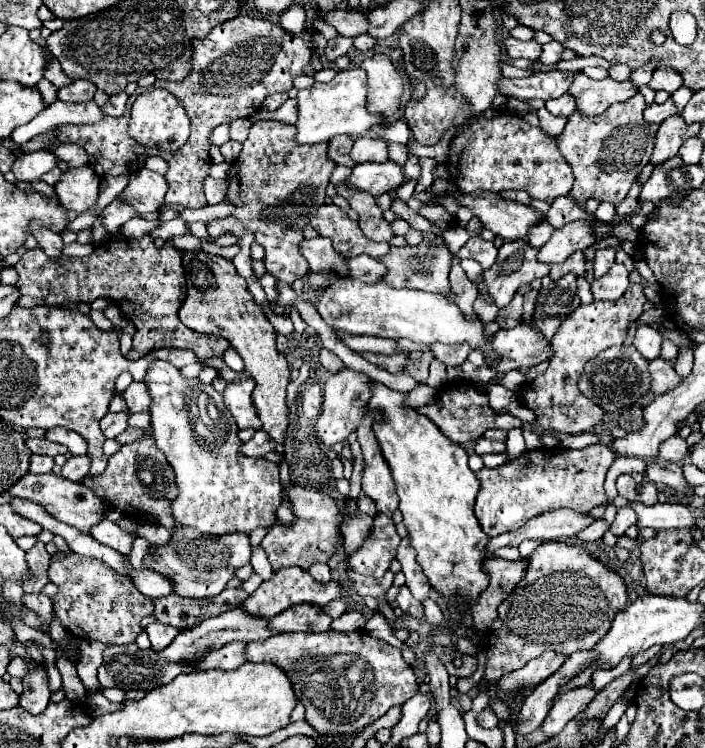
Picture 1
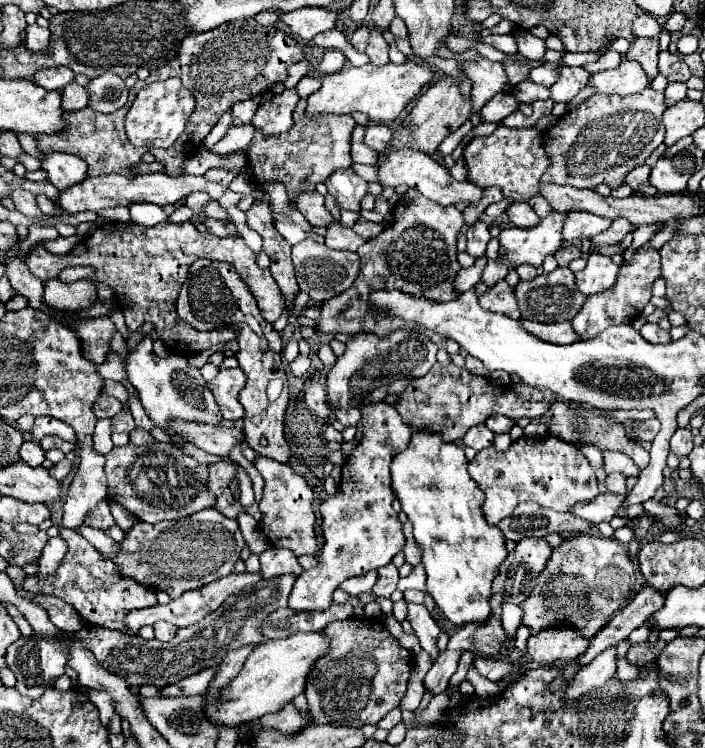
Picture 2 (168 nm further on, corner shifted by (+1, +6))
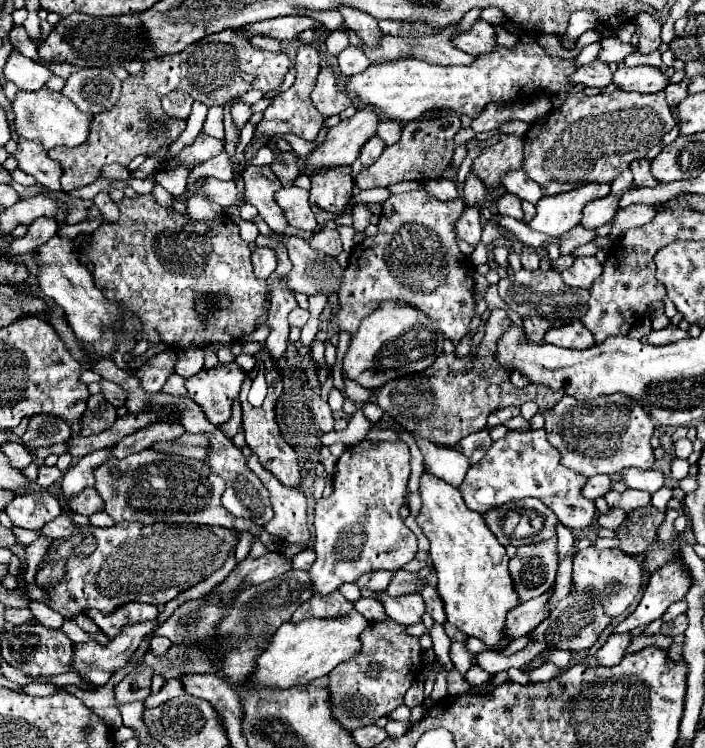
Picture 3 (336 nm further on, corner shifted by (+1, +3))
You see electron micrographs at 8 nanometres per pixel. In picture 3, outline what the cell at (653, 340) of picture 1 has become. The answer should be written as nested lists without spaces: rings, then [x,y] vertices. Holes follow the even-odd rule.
[[[668,326],[668,328],[658,330],[658,332],[652,330],[650,336],[648,336],[648,342],[660,346],[660,344],[678,342],[678,340],[682,340],[682,338],[688,338],[688,332],[684,332],[684,330],[680,330],[680,328],[674,328],[674,326]]]

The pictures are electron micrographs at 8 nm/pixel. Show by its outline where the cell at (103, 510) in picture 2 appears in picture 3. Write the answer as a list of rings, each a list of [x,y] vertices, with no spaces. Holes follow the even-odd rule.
[[[86,488],[86,490],[82,490],[78,496],[74,496],[70,500],[70,508],[76,514],[92,516],[92,514],[104,512],[104,500],[102,500],[102,496],[94,488]]]

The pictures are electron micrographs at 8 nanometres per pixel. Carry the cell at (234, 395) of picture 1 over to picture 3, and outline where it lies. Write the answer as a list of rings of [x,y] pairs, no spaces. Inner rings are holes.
[[[230,362],[218,364],[212,370],[202,370],[196,376],[188,378],[186,388],[188,396],[200,404],[206,418],[212,424],[222,424],[230,418],[232,402],[240,394],[240,386],[246,380],[246,372]]]

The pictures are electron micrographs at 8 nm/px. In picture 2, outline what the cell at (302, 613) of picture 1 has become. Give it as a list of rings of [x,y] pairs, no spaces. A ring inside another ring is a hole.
[[[372,403],[360,409],[364,439],[352,449],[342,465],[340,489],[336,495],[320,503],[324,545],[318,555],[318,565],[304,571],[292,589],[290,609],[324,611],[332,603],[334,589],[348,577],[364,575],[372,569],[388,565],[402,551],[406,539],[402,523],[392,509],[394,491],[390,487],[390,461],[396,453],[408,447],[412,429],[402,423],[398,411],[388,403]]]

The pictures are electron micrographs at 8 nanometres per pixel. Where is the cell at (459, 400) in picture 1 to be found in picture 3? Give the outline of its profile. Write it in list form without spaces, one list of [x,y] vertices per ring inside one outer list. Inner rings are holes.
[[[492,310],[477,355],[469,354],[458,358],[454,353],[442,354],[430,368],[418,376],[412,376],[412,382],[408,386],[400,386],[398,382],[386,384],[376,392],[376,398],[372,402],[378,404],[388,416],[394,418],[396,424],[412,432],[416,438],[424,438],[440,446],[456,446],[468,434],[480,432],[486,428],[486,418],[500,408],[522,406],[524,402],[534,400],[540,412],[548,412],[562,398],[562,392],[554,394],[551,388],[536,385],[512,388],[508,380],[510,374],[504,372],[504,368],[500,368],[494,358],[500,332],[504,332],[508,324],[510,320],[506,318],[506,310]]]

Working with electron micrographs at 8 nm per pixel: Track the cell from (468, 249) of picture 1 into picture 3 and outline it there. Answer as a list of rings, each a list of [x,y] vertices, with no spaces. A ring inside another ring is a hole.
[[[466,208],[460,220],[456,222],[456,234],[458,240],[464,240],[472,246],[478,246],[482,238],[482,222],[480,222],[480,210],[478,208]]]

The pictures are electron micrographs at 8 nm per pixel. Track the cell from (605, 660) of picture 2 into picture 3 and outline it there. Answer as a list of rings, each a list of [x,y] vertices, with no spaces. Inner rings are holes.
[[[612,634],[608,642],[596,652],[598,666],[616,666],[630,646],[630,634]]]

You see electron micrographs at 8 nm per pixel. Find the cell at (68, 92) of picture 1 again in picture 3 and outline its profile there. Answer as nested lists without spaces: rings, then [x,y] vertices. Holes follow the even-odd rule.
[[[12,50],[10,58],[8,58],[6,66],[4,66],[4,76],[8,80],[12,80],[20,90],[36,92],[36,90],[46,86],[52,72],[46,66],[18,54],[16,50]]]

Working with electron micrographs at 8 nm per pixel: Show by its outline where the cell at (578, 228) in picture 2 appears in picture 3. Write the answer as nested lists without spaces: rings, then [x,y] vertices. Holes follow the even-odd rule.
[[[610,194],[610,196],[604,196],[600,200],[586,204],[582,210],[580,224],[584,228],[592,228],[592,230],[608,224],[618,210],[618,200],[620,200],[620,194]]]

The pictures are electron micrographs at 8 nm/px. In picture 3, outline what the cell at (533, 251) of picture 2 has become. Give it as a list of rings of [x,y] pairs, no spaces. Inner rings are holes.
[[[586,184],[584,188],[576,188],[568,194],[544,196],[544,200],[536,204],[538,214],[528,222],[528,226],[548,236],[564,236],[580,223],[584,204],[604,198],[608,192],[610,184]]]

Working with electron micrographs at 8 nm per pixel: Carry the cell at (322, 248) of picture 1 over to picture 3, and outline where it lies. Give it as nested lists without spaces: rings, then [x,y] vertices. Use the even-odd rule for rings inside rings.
[[[248,164],[242,178],[246,184],[246,200],[256,206],[260,216],[276,234],[286,234],[288,220],[274,200],[274,194],[282,188],[282,184],[270,170],[270,166]]]

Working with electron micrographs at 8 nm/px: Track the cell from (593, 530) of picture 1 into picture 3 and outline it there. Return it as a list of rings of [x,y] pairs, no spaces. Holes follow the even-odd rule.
[[[522,498],[518,502],[508,502],[492,512],[484,514],[486,524],[490,526],[490,530],[494,532],[494,536],[498,538],[498,542],[502,546],[522,546],[522,544],[532,544],[540,540],[548,540],[556,536],[556,526],[560,524],[556,514],[550,512],[538,498]]]

